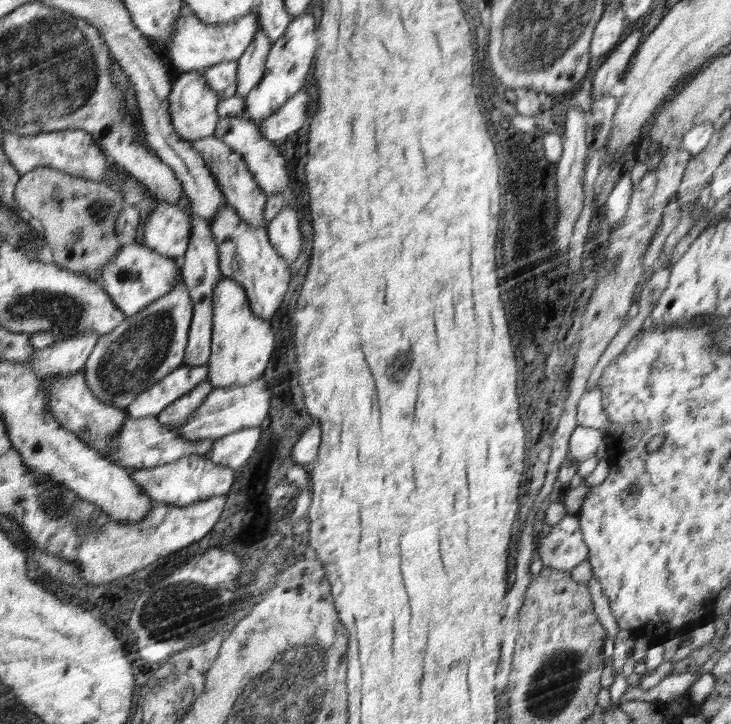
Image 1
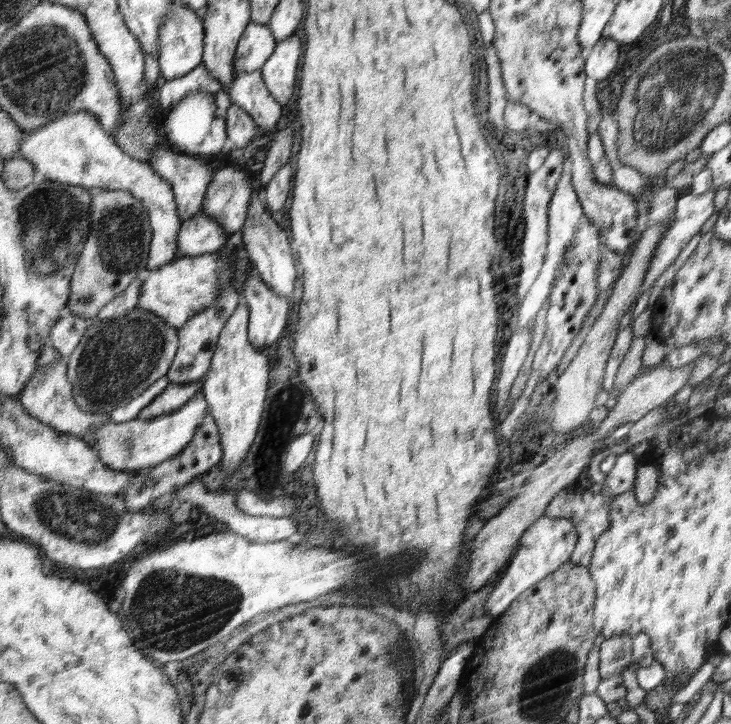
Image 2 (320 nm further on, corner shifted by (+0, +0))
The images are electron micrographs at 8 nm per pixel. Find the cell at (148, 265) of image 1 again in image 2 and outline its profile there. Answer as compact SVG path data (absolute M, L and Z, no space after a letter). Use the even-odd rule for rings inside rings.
M223 252L206 253L194 257L178 256L172 262L156 270L149 270L146 280L142 281L138 307L148 310L178 331L195 314L207 309L217 299L221 290L220 283L232 279L233 260Z

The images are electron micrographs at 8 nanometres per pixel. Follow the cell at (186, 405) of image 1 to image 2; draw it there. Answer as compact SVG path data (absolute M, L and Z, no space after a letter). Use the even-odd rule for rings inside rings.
M202 380L182 385L169 384L146 408L140 411L137 418L153 419L174 412L196 396L202 386Z

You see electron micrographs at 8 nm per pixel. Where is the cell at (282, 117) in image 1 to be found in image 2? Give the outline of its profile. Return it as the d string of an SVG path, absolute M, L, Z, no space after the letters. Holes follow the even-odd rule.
M232 103L228 107L225 117L228 139L235 149L248 146L254 136L258 134L254 119L237 104Z

